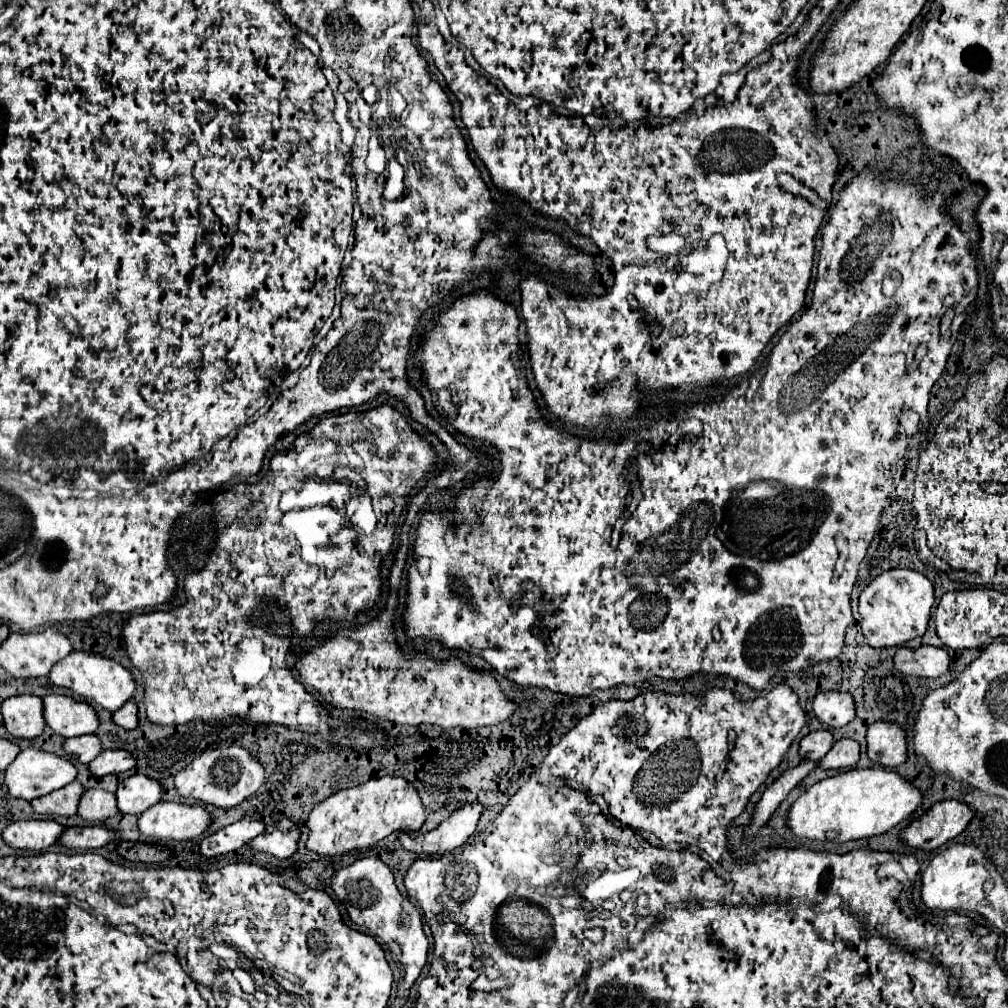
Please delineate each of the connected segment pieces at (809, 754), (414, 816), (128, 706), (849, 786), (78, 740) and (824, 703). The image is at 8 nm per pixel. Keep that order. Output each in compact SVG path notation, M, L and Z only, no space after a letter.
M816 730L806 734L800 740L800 748L798 754L802 760L812 760L818 762L820 758L824 758L828 754L828 750L834 746L834 738L828 730Z
M398 776L372 778L362 786L338 790L316 804L306 820L310 830L306 848L320 856L338 856L358 848L370 848L396 830L418 832L424 824L424 808L416 790Z
M128 700L120 710L116 710L112 714L112 722L118 724L118 726L122 726L124 730L132 730L132 728L138 726L138 716L136 714L138 714L136 704L132 700Z
M852 768L810 786L788 810L786 826L794 836L822 842L848 842L888 832L922 804L922 794L888 768Z
M86 734L86 736L76 736L76 738L68 738L64 744L62 744L66 756L74 758L74 762L80 762L80 764L88 764L90 760L94 760L102 746L100 746L100 740L96 734Z
M820 692L814 698L814 714L828 728L846 726L854 718L854 700L848 692Z

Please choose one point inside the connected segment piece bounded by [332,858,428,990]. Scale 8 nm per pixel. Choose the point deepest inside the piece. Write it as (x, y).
(367, 888)

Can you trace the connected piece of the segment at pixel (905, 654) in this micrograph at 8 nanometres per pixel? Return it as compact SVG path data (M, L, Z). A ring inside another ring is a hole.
M920 646L920 648L898 648L894 656L894 668L906 676L936 678L948 670L948 654L944 648Z

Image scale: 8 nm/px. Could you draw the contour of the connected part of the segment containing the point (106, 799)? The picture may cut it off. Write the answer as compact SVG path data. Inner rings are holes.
M86 790L78 804L78 816L88 822L104 822L118 812L116 796L106 790Z

